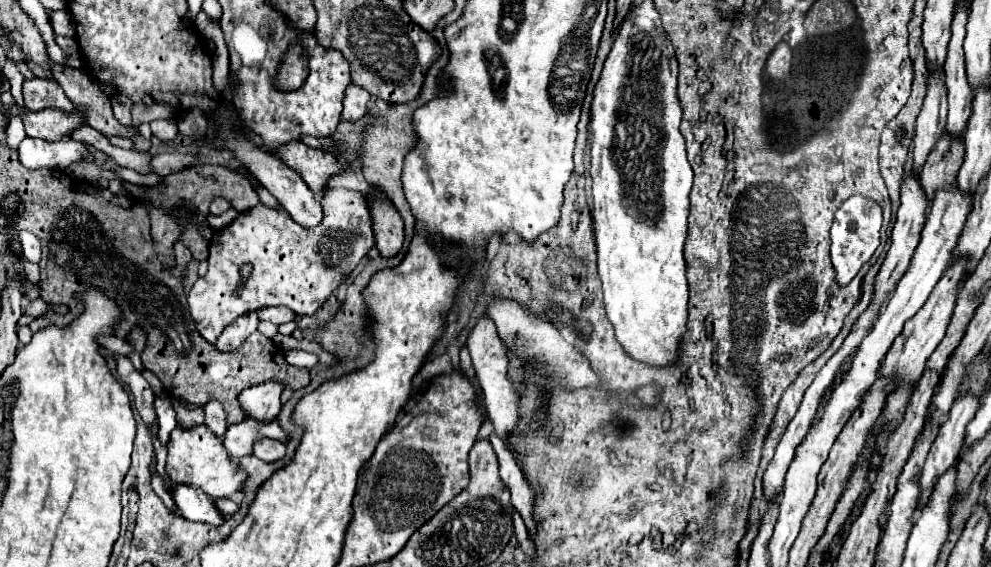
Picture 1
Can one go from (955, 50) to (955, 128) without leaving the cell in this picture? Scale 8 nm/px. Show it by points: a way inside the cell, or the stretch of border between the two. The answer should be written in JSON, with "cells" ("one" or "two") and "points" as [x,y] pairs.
{"cells":"one","points":[[952,83]]}

